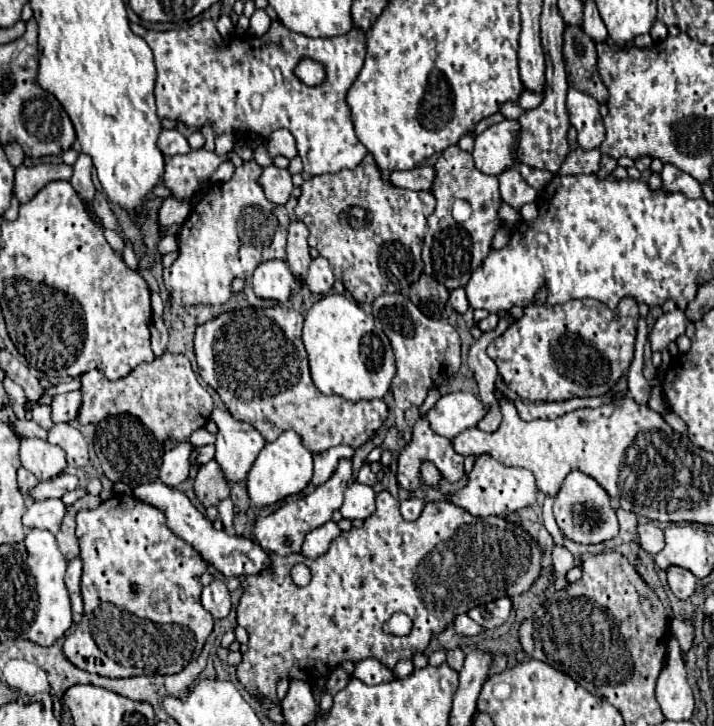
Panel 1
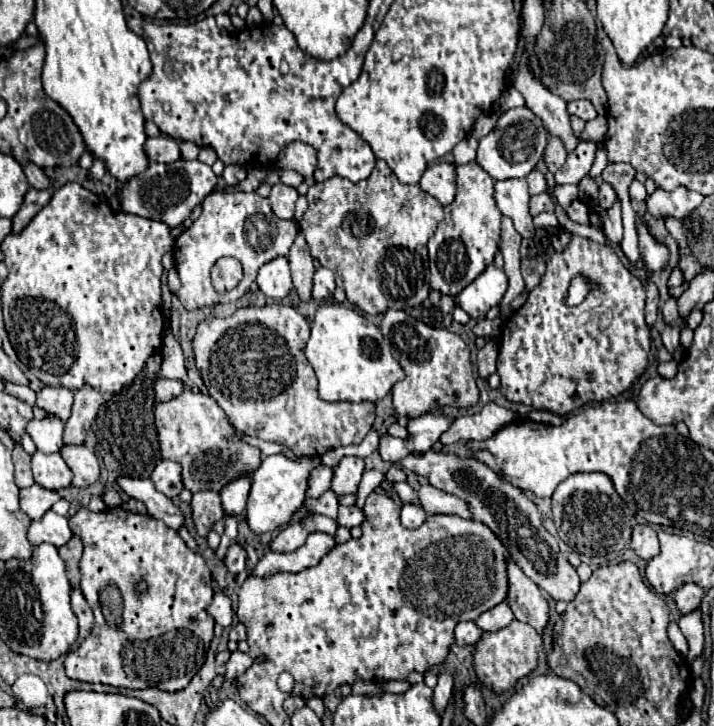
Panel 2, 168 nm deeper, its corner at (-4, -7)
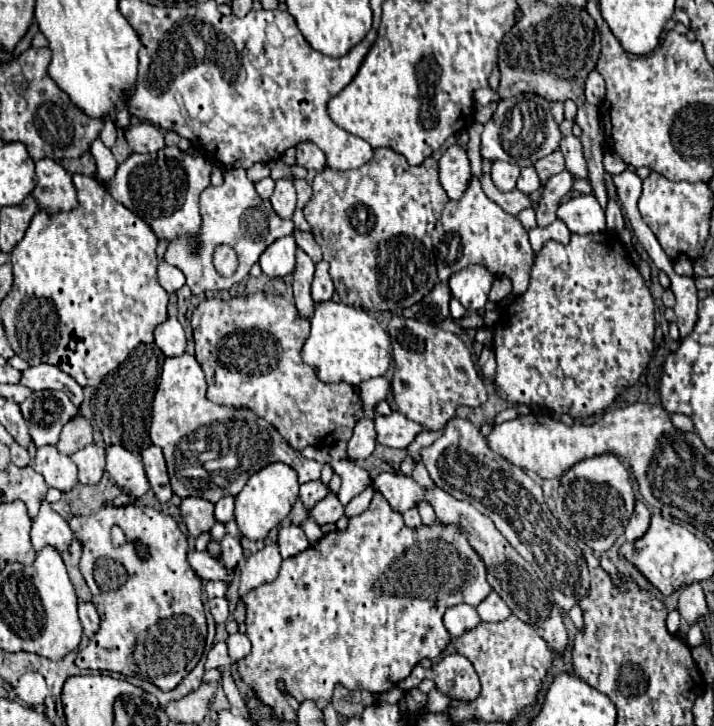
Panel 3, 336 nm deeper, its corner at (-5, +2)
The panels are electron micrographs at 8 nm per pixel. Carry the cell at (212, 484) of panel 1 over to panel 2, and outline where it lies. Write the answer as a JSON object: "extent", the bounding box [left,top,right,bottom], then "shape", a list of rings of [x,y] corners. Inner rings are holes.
{"extent":[191,490,225,536],"shape":[[[213,490],[195,492],[193,500],[191,500],[191,508],[193,508],[193,520],[197,526],[197,532],[201,536],[207,536],[209,530],[213,528],[213,524],[217,520],[223,520],[223,516],[225,516],[219,492],[213,492]]]}

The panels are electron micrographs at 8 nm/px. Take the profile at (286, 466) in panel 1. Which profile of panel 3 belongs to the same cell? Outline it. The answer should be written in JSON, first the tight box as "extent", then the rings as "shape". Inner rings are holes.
{"extent":[234,463,298,541],"shape":[[[272,463],[252,475],[244,489],[236,495],[236,509],[234,509],[234,521],[240,529],[240,533],[252,541],[260,541],[268,535],[272,527],[276,527],[292,509],[292,505],[298,499],[298,479],[296,471],[284,463]]]}

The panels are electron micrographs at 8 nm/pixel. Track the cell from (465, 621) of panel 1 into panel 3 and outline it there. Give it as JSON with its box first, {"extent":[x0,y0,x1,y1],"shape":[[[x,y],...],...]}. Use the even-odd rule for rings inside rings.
{"extent":[444,605,482,639],"shape":[[[454,605],[452,609],[446,609],[446,613],[444,613],[444,627],[456,639],[480,623],[482,623],[482,619],[476,613],[476,607],[472,607],[472,605]]]}

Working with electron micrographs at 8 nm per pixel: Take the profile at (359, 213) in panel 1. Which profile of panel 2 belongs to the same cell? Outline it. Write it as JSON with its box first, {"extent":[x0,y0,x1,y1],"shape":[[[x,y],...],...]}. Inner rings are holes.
{"extent":[299,160,443,314],"shape":[[[377,160],[371,176],[361,182],[351,182],[347,178],[335,176],[323,182],[315,182],[307,192],[309,208],[299,222],[305,240],[311,248],[311,256],[321,262],[321,266],[335,272],[339,284],[343,286],[347,300],[365,314],[383,314],[387,308],[409,310],[421,304],[429,294],[429,258],[427,258],[427,238],[443,220],[443,204],[431,194],[423,192],[417,184],[401,184],[387,162]]]}

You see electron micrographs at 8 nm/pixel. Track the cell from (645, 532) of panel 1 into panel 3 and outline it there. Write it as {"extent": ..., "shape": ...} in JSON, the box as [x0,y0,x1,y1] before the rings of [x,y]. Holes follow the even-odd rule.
{"extent":[624,501,650,541],"shape":[[[636,501],[636,509],[634,509],[634,513],[626,525],[626,531],[624,531],[626,539],[628,541],[640,539],[648,531],[648,525],[650,525],[650,511],[642,501]]]}

